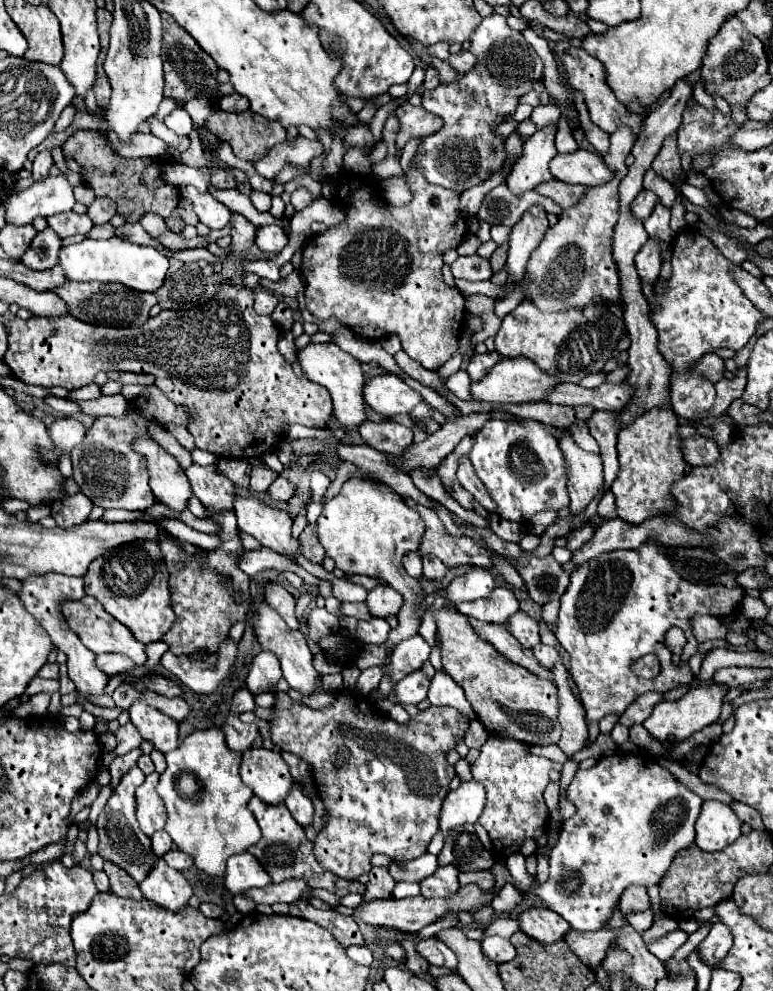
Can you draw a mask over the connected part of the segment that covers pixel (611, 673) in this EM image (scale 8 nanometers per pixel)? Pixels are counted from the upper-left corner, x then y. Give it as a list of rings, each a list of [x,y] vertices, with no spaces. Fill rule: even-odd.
[[[652,541],[644,543],[638,549],[626,551],[610,551],[602,553],[600,557],[584,563],[570,575],[570,585],[562,595],[562,605],[558,611],[556,623],[556,639],[558,643],[570,653],[570,673],[576,685],[580,687],[582,703],[586,709],[586,719],[600,721],[608,713],[622,715],[630,703],[636,701],[642,693],[649,691],[665,693],[683,685],[692,685],[694,675],[687,662],[698,651],[698,641],[692,635],[690,619],[694,615],[712,615],[712,617],[730,617],[736,613],[744,591],[740,587],[726,589],[724,585],[694,585],[690,581],[680,581],[680,575],[672,569],[672,547],[656,545]],[[670,627],[680,627],[688,639],[681,655],[680,665],[672,662],[672,653],[664,647],[664,635]],[[646,653],[654,653],[661,665],[660,674],[655,679],[638,679],[630,671],[630,663]]]

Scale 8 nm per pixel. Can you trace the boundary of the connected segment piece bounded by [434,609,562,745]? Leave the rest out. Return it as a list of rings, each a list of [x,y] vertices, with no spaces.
[[[438,609],[434,615],[442,639],[442,667],[464,689],[478,721],[494,735],[512,737],[528,745],[558,743],[562,729],[558,721],[556,685],[514,665],[504,655],[498,655],[490,643],[476,637],[462,613],[454,609]]]

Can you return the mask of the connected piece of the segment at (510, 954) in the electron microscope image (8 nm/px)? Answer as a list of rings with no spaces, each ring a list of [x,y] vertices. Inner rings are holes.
[[[486,937],[482,941],[482,953],[498,965],[506,963],[506,961],[512,961],[516,957],[514,945],[504,937]]]

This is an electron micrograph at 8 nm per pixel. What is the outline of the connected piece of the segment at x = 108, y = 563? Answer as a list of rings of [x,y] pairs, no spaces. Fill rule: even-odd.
[[[138,541],[106,551],[102,557],[94,559],[84,575],[86,595],[96,597],[102,607],[120,623],[124,623],[134,639],[140,643],[160,641],[162,635],[172,627],[176,615],[170,603],[166,565],[162,563],[162,553],[156,541]]]

